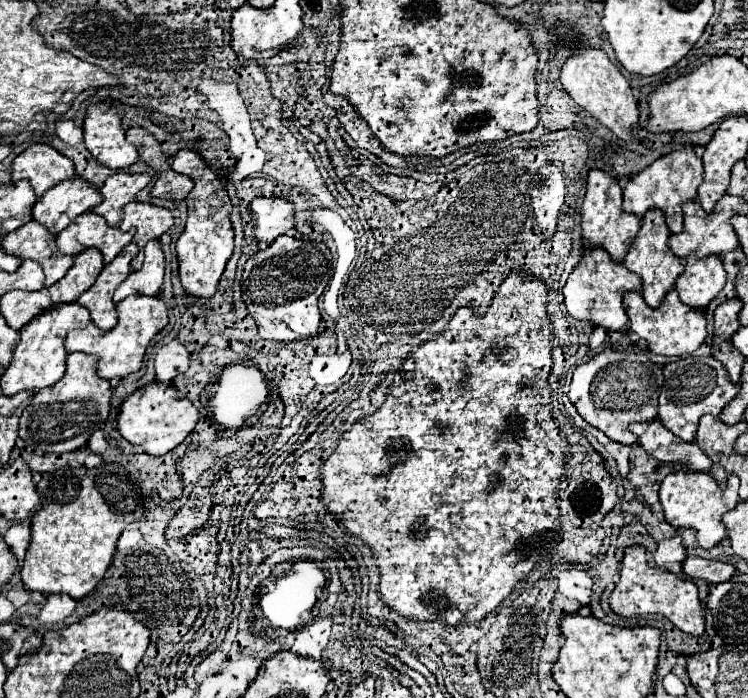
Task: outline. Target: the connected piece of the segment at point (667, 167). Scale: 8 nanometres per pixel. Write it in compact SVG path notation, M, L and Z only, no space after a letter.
M684 147L680 151L672 151L660 159L656 159L650 167L630 177L624 189L624 211L642 217L648 209L662 209L666 215L666 225L672 233L680 233L684 229L682 221L682 205L696 199L698 187L702 185L704 169L702 159L694 153L692 147Z

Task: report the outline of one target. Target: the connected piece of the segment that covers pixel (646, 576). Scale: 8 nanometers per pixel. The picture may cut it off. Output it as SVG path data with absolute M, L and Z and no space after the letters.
M632 545L624 551L620 581L610 595L610 607L620 617L640 617L640 615L662 615L672 621L680 631L688 635L704 635L704 609L698 599L698 589L694 581L682 581L666 569L650 567L646 561L646 549Z

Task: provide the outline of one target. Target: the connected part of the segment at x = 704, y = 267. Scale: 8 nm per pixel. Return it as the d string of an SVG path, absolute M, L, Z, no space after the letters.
M688 257L684 261L684 273L676 279L680 299L694 309L706 309L708 303L720 295L724 285L726 271L720 257Z

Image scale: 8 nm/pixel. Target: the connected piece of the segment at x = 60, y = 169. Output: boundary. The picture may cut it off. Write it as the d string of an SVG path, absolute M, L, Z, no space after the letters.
M44 143L28 147L12 163L12 183L18 183L22 179L30 181L36 197L42 197L48 189L52 189L60 181L74 177L76 173L72 159L64 157L54 147Z

